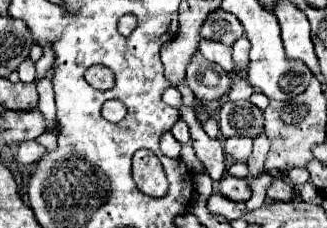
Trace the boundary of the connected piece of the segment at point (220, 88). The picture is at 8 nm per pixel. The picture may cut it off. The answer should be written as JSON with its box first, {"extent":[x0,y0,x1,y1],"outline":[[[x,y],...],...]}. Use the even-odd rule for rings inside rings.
{"extent":[189,53,231,101],"outline":[[[197,53],[189,65],[189,87],[199,101],[219,101],[231,89],[231,77],[225,69],[201,59]],[[217,81],[217,83],[213,83]]]}

